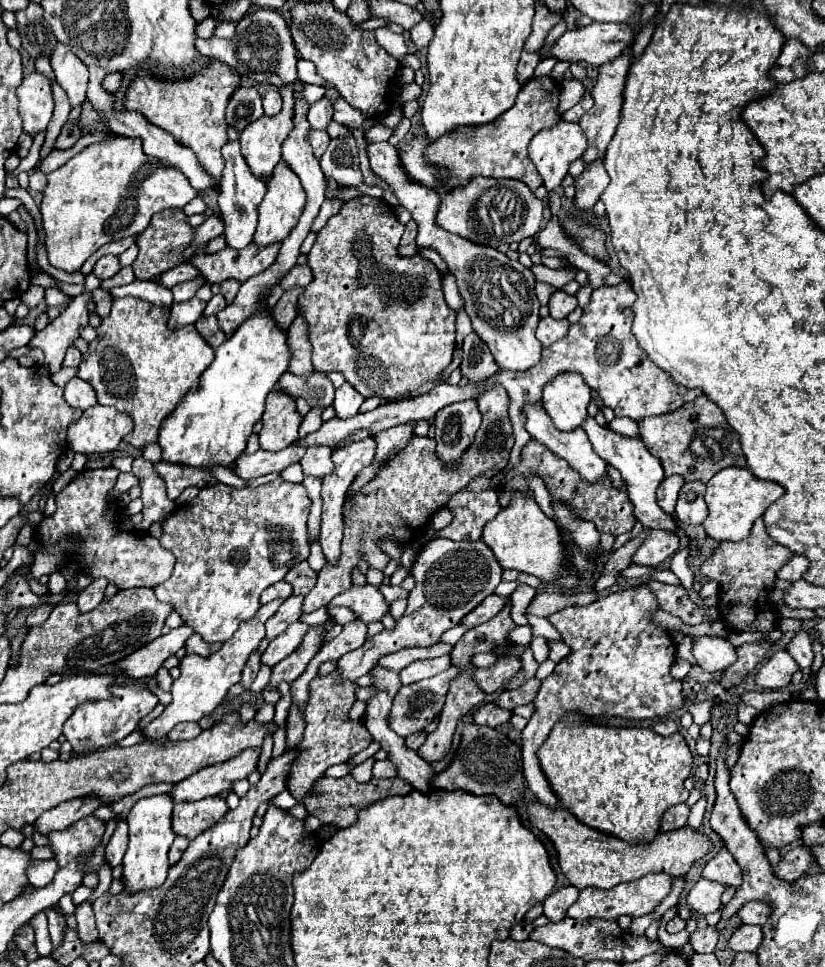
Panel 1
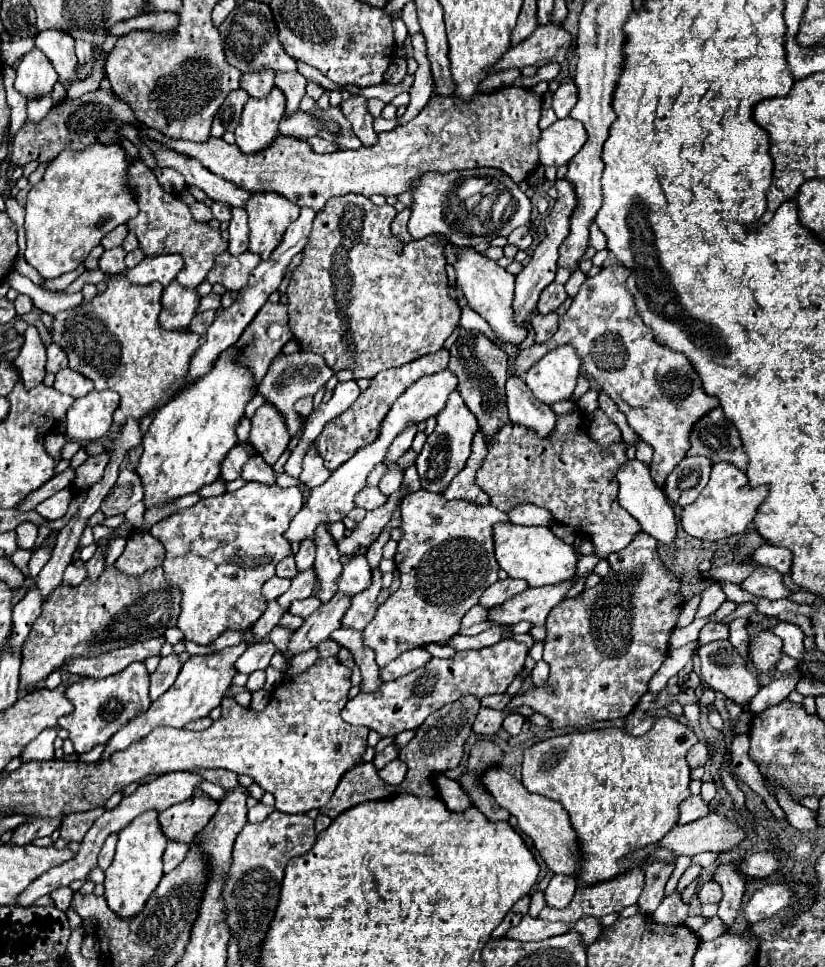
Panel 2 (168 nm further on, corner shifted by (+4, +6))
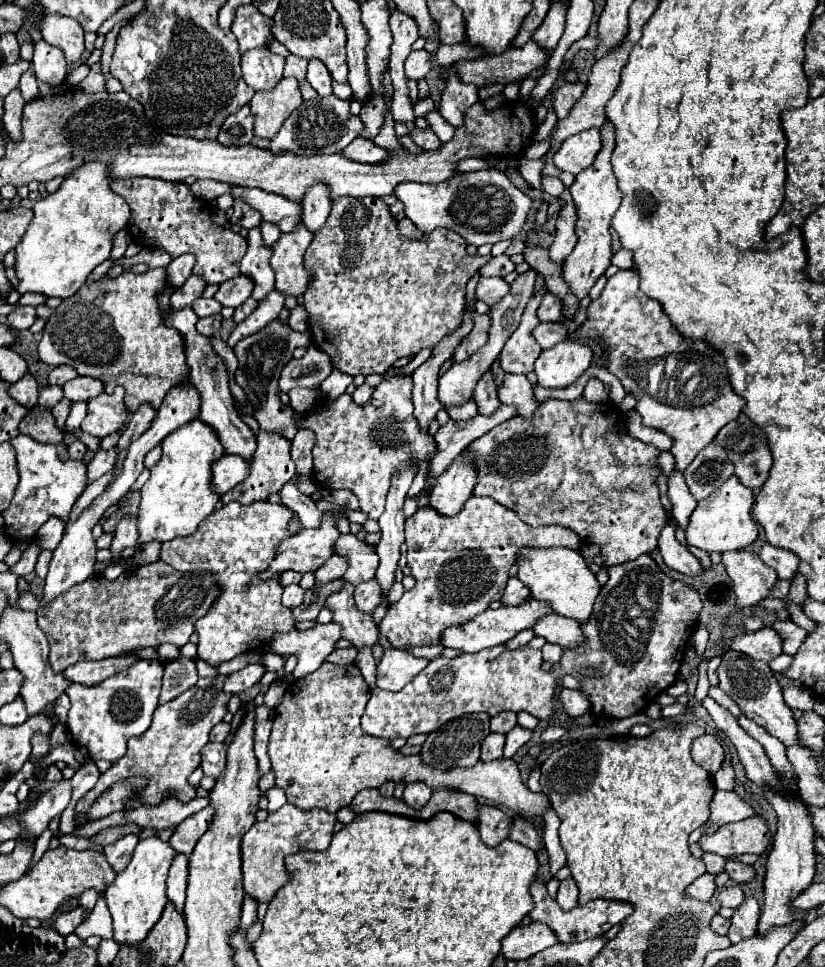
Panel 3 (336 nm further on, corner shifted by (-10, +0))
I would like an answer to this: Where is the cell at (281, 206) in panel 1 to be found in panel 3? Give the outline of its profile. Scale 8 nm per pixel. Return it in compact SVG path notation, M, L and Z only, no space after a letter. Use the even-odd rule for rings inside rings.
M298 222L292 232L282 232L278 242L272 246L274 254L270 258L270 266L276 274L276 288L284 296L300 296L308 286L310 272L304 270L304 254L312 238L314 234Z

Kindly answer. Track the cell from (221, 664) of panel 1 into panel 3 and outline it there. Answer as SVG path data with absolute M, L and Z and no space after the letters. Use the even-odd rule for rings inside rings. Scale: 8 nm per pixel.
M226 676L200 678L192 688L188 688L178 698L158 706L158 710L154 712L154 720L152 720L150 730L146 730L146 734L142 734L138 738L132 738L128 742L128 752L120 760L116 760L112 764L112 768L106 770L100 776L96 786L78 800L76 814L80 818L76 820L76 824L84 824L86 822L86 818L84 818L86 810L90 808L90 804L106 788L110 788L112 784L120 782L122 778L130 778L132 774L144 774L148 778L148 786L140 792L140 796L144 798L144 804L160 804L168 790L174 790L176 796L180 800L184 800L184 802L192 800L196 796L196 788L192 788L188 784L188 776L198 768L200 750L202 750L202 746L206 746L212 726L222 722L224 714L228 712L226 704L232 698L232 694L222 690L224 680L226 680Z

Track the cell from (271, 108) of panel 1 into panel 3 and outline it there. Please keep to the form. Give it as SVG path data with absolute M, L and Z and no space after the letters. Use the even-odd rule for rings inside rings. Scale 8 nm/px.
M268 48L250 50L242 56L242 74L248 86L256 92L272 90L282 80L284 58L272 54Z

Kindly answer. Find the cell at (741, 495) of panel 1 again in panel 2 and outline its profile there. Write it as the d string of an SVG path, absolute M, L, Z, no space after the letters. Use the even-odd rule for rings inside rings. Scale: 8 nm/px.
M718 462L712 466L706 488L700 492L694 504L688 504L688 508L682 510L680 524L686 534L700 540L722 540L732 534L744 534L752 526L756 508L762 504L766 494L768 494L766 486L750 488L746 474L742 470L734 468L728 462Z

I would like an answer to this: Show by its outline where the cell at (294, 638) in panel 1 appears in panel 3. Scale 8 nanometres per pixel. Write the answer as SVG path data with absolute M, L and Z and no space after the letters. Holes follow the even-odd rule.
M248 664L246 668L230 674L224 682L224 690L230 694L240 694L248 688L252 688L256 682L260 682L260 678L264 676L266 666L264 664Z

